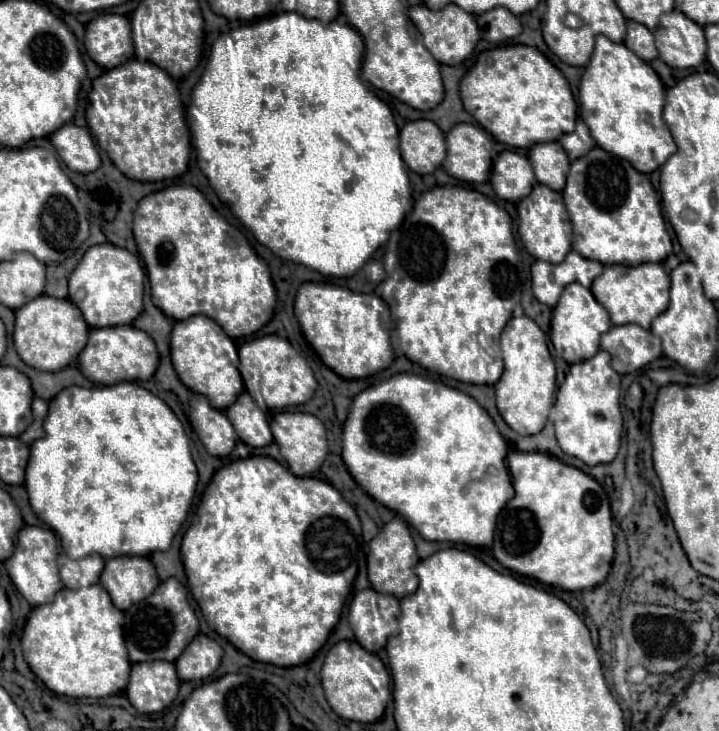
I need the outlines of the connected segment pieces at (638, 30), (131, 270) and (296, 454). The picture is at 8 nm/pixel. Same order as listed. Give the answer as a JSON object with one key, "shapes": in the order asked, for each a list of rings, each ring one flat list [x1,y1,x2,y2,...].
{"shapes":[[[628,21,628,35,624,39,624,45,644,61,652,61,658,57,658,51,654,47,654,35,642,23]],[[104,243,90,247,76,269,70,275,70,295,68,299,82,309,86,323,94,327,114,327,130,325,142,311,144,299,144,279,146,273,134,253,124,247]],[[290,411,276,413,270,421,270,429,272,429,274,441,280,447,282,457,286,459,294,475,306,477,306,475,316,473,322,467,328,453,328,441,326,441,326,427,318,417,310,413,290,413]]]}

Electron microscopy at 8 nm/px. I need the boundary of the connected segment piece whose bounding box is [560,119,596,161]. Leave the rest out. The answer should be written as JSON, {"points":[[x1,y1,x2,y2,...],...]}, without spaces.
{"points":[[582,119,576,121,574,133,568,133,568,135,560,137,560,143,562,143,562,147,566,149,566,153,568,153,568,157,572,161,582,157,582,155,586,155,596,145,594,139,590,137,590,131,586,129,586,123]]}

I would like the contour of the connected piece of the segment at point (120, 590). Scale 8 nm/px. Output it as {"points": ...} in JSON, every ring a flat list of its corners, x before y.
{"points":[[110,557,100,577,100,585,122,611,146,599,158,583,160,579,148,557]]}

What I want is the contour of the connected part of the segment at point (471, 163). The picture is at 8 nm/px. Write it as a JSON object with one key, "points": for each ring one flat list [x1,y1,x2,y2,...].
{"points":[[458,123,446,133,448,155,444,169,448,175,468,181,484,183,492,169,492,137,482,127,472,123]]}

